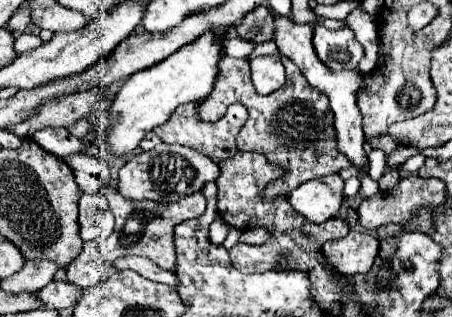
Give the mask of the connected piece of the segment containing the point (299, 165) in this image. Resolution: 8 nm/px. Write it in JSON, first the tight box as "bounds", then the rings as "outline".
{"bounds":[197,57,351,199],"outline":[[[225,57],[219,63],[219,77],[213,87],[213,93],[209,99],[205,99],[197,107],[197,115],[203,121],[217,121],[219,115],[227,111],[231,103],[243,103],[249,109],[249,125],[243,125],[237,147],[239,151],[255,151],[269,159],[269,163],[283,169],[285,179],[275,179],[265,187],[263,197],[275,199],[275,197],[287,197],[295,187],[299,187],[303,181],[339,173],[343,169],[349,169],[351,163],[337,151],[337,131],[333,127],[333,111],[329,107],[329,99],[313,89],[305,75],[301,75],[299,67],[293,65],[289,59],[285,59],[287,69],[287,83],[271,93],[271,95],[259,95],[251,83],[247,83],[247,61],[245,59],[233,59]]]}

